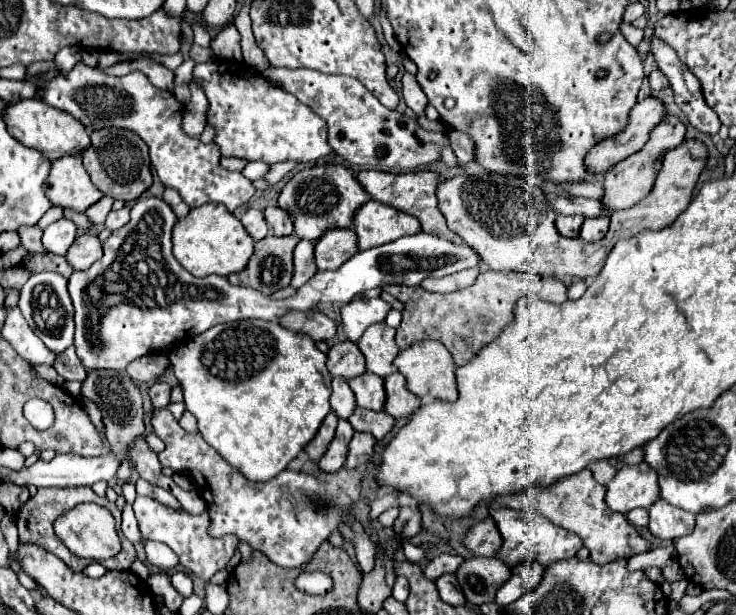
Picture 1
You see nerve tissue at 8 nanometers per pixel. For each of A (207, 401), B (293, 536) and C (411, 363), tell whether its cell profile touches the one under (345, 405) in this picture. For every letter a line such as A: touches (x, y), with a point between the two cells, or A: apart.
A: touches (330, 394)
B: apart
C: apart

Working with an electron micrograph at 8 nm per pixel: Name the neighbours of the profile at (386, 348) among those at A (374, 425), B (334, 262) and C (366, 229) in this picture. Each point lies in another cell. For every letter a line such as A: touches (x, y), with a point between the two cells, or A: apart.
A: apart
B: apart
C: apart

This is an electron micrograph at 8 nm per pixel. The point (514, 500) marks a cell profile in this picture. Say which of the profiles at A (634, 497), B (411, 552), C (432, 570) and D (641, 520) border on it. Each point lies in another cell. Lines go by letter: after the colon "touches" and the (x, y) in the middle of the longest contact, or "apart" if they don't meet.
A: touches (609, 507)
B: apart
C: apart
D: touches (631, 522)

